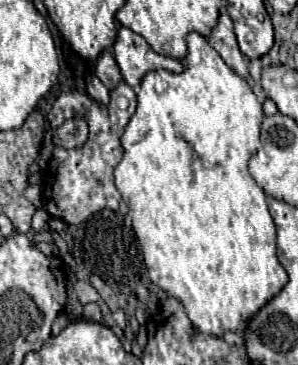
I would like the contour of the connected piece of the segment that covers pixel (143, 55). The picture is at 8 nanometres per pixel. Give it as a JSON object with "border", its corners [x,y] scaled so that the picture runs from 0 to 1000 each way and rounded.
{"border":[[[399,77],[393,110],[379,126],[379,153],[406,186],[413,219],[453,241],[473,230],[480,208],[507,192],[567,192],[567,197],[614,197],[621,181],[607,164],[581,164],[560,153],[540,153],[513,142],[513,132],[493,121],[493,110],[433,77]]]}

